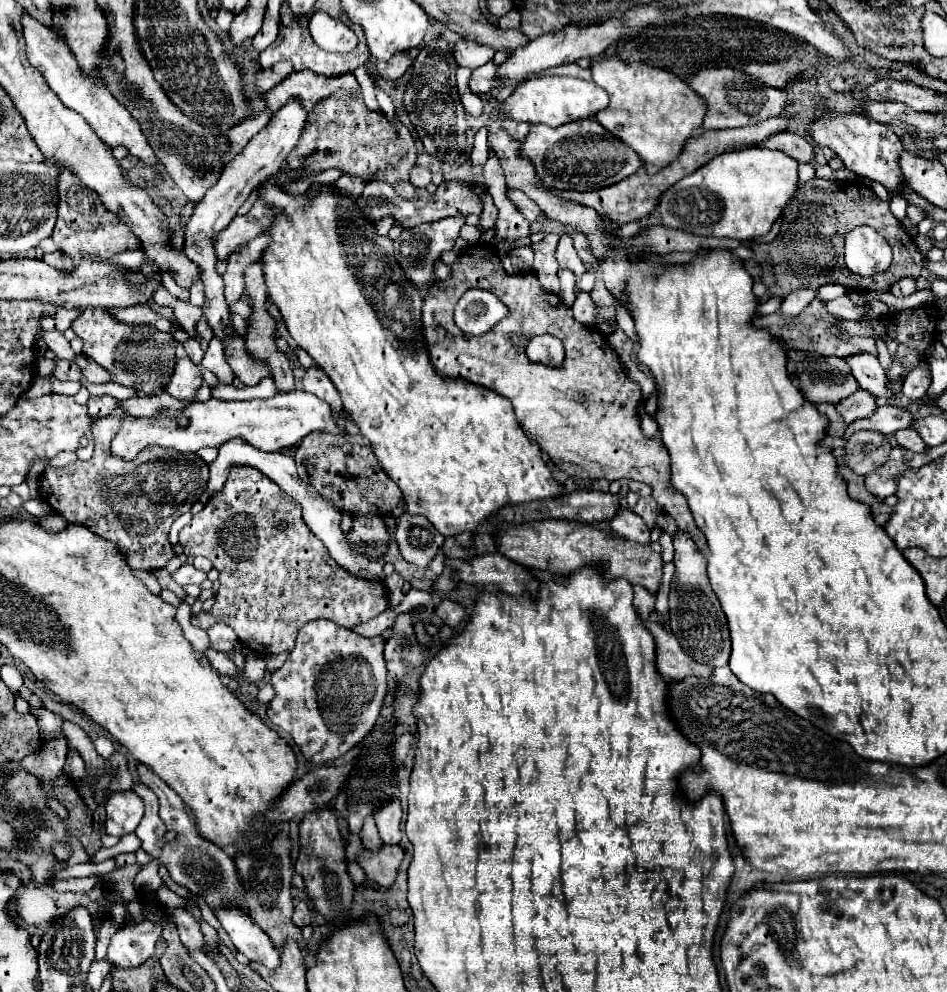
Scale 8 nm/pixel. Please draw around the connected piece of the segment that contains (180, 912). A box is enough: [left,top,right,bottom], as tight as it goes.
[168,909,204,951]

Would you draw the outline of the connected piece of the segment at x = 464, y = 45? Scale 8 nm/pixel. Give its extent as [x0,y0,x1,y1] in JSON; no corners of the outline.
[454,39,494,69]

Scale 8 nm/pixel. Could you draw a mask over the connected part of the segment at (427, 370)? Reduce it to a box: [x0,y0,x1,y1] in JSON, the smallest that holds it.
[258,167,564,537]

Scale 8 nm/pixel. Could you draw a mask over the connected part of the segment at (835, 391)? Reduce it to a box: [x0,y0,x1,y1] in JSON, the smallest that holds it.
[788,351,858,405]

